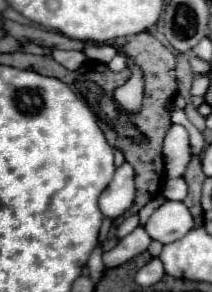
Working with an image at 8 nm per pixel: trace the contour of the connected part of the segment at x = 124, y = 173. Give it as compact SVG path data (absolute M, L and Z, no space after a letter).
M124 161L116 169L116 175L114 175L112 183L100 195L100 209L102 209L102 213L106 217L116 219L116 217L120 217L132 205L134 197L136 197L134 169L130 167L130 163Z

